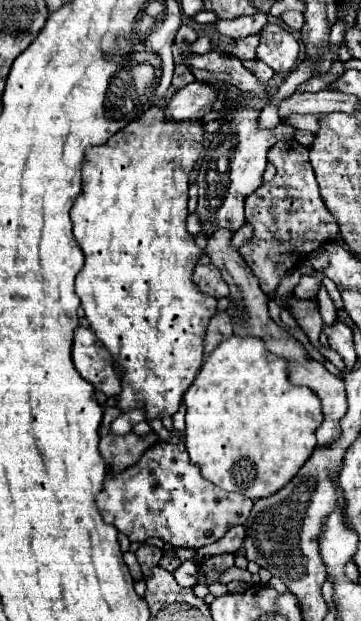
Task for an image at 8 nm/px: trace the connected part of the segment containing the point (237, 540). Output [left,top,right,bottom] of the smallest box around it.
[197,525,245,557]

